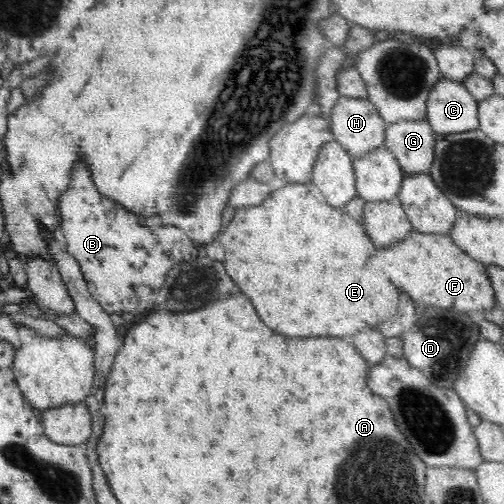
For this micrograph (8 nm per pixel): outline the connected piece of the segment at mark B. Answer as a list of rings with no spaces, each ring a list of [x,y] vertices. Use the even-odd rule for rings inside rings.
[[[78,159],[74,164],[72,180],[59,197],[60,217],[57,233],[65,241],[68,253],[78,261],[90,294],[109,314],[120,315],[128,312],[134,315],[153,310],[158,290],[164,286],[167,273],[172,266],[198,257],[198,247],[193,246],[182,229],[168,226],[162,231],[153,231],[141,222],[142,215],[135,216],[123,206],[109,200],[106,195],[102,195],[94,185],[87,162],[83,162],[82,159]]]

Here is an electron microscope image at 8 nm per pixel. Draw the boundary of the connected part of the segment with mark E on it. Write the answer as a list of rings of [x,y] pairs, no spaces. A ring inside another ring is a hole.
[[[312,182],[305,184],[288,183],[281,189],[270,192],[269,197],[258,206],[251,205],[250,208],[236,210],[232,222],[226,226],[226,230],[221,230],[219,236],[218,240],[220,240],[224,249],[224,266],[226,266],[228,274],[232,276],[232,280],[236,284],[240,284],[242,292],[252,300],[252,304],[256,306],[256,312],[260,314],[264,324],[268,324],[268,328],[272,328],[276,332],[282,332],[286,336],[338,336],[348,338],[348,334],[353,335],[352,332],[358,332],[360,328],[369,329],[368,326],[376,326],[378,322],[384,322],[392,314],[392,308],[388,308],[388,298],[398,298],[398,290],[396,290],[394,284],[390,284],[390,280],[384,280],[384,276],[368,272],[370,270],[368,266],[378,266],[378,264],[376,264],[376,246],[370,242],[363,223],[352,218],[344,208],[333,208],[328,205],[322,193]]]

